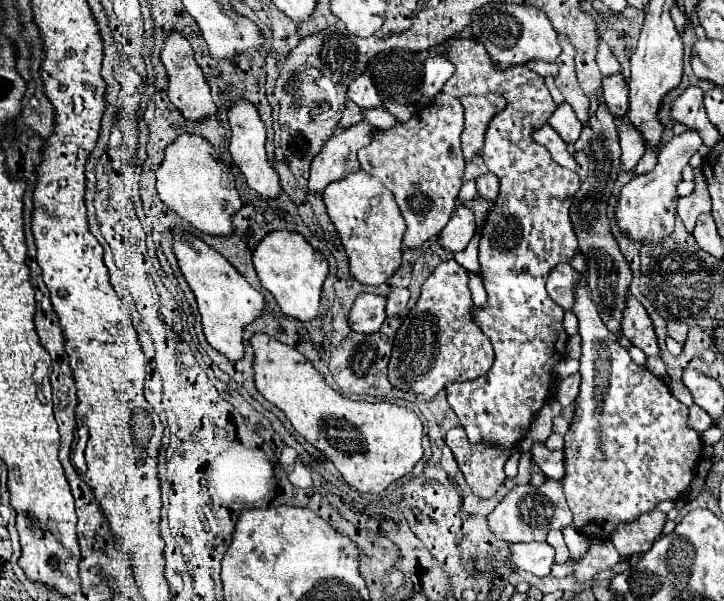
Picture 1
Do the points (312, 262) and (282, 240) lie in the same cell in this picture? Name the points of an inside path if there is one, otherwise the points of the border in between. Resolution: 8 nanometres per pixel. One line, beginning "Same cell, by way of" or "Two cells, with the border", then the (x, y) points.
Same cell, by way of (292, 259)

